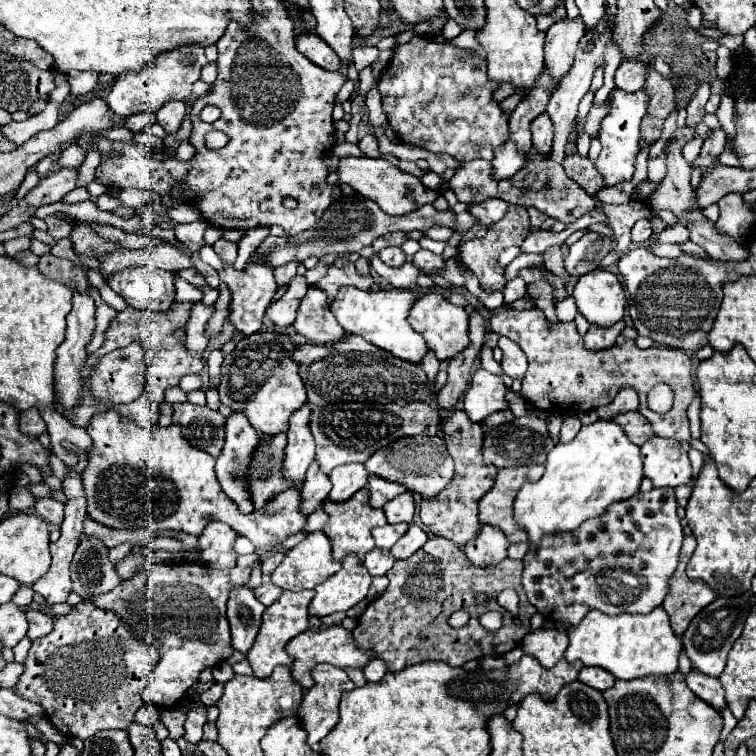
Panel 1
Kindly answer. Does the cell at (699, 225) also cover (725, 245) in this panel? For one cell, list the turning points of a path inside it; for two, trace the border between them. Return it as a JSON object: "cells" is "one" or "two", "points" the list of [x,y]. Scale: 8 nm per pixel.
{"cells":"one","points":[[712,238]]}

